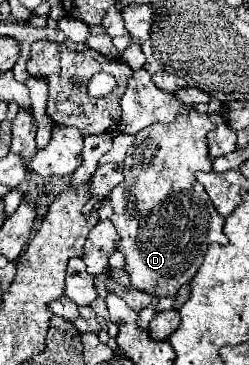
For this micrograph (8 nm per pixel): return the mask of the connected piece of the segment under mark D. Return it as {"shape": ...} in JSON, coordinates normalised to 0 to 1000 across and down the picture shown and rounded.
{"shape":[[[771,307],[755,318],[707,318],[707,329],[683,340],[610,340],[594,351],[570,351],[506,416],[498,499],[450,521],[434,548],[458,570],[450,614],[482,647],[466,679],[498,696],[498,740],[514,745],[530,784],[562,800],[627,816],[707,811],[723,784],[779,762],[803,696],[827,696],[827,679],[851,663],[908,663],[908,647],[892,636],[900,597],[867,581],[819,510],[779,482],[795,466],[851,466],[827,389],[827,367],[851,351],[859,340],[827,312]]]}

